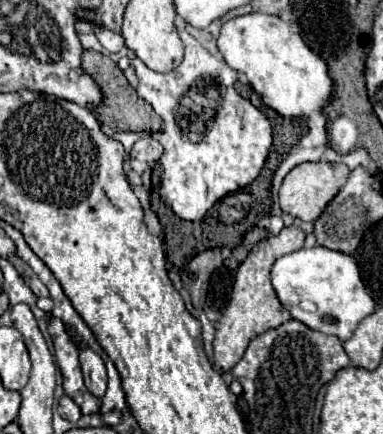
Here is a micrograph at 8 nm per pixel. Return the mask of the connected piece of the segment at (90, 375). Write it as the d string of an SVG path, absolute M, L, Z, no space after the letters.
M66 326L66 332L70 332L70 336L74 336L74 344L78 344L78 352L80 352L80 364L82 364L82 374L84 374L84 384L86 388L102 398L106 392L106 366L104 360L92 350L86 348L86 342L74 332L74 328Z

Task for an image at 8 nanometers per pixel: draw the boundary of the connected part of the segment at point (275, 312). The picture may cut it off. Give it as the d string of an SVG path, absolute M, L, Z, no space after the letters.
M296 226L284 228L278 236L268 236L260 240L246 260L240 264L236 272L236 280L232 286L232 298L222 314L222 318L216 322L216 334L214 334L214 366L220 372L230 372L234 364L244 356L244 350L248 348L250 340L254 336L260 336L262 332L268 332L270 328L278 328L280 324L290 320L288 310L282 308L282 304L276 298L276 292L270 284L270 268L272 264L294 250L300 250L304 244L304 232Z

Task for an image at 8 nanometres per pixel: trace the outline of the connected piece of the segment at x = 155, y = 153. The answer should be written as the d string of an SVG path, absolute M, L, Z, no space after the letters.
M142 136L130 150L130 156L136 158L136 160L142 160L142 162L148 162L148 164L154 164L160 156L162 156L164 148L158 140L154 140L152 136Z

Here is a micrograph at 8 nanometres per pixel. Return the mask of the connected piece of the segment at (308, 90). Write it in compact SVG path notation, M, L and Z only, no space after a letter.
M250 12L228 20L220 28L218 50L230 68L246 74L264 104L282 116L308 116L310 112L322 110L330 100L332 80L328 76L326 62L314 54L278 16Z

